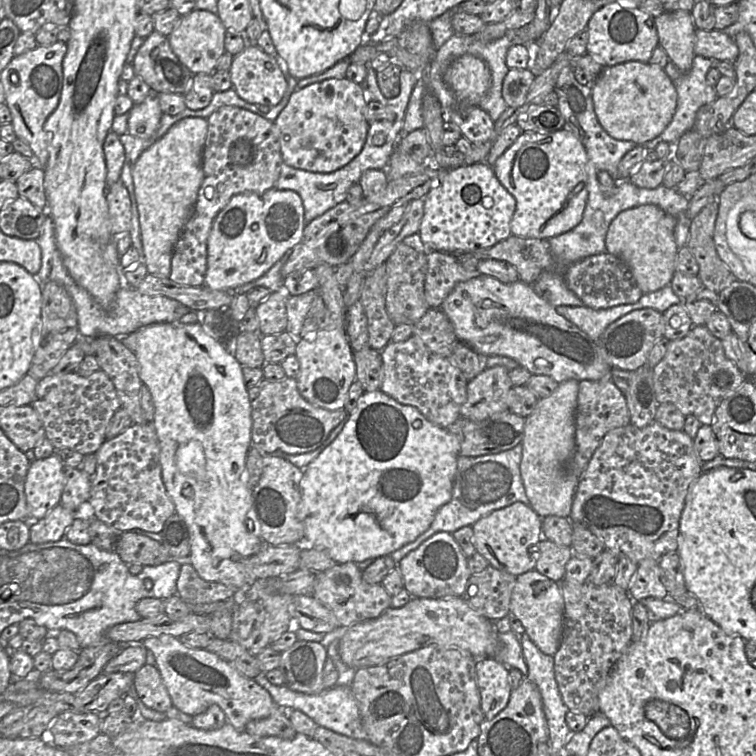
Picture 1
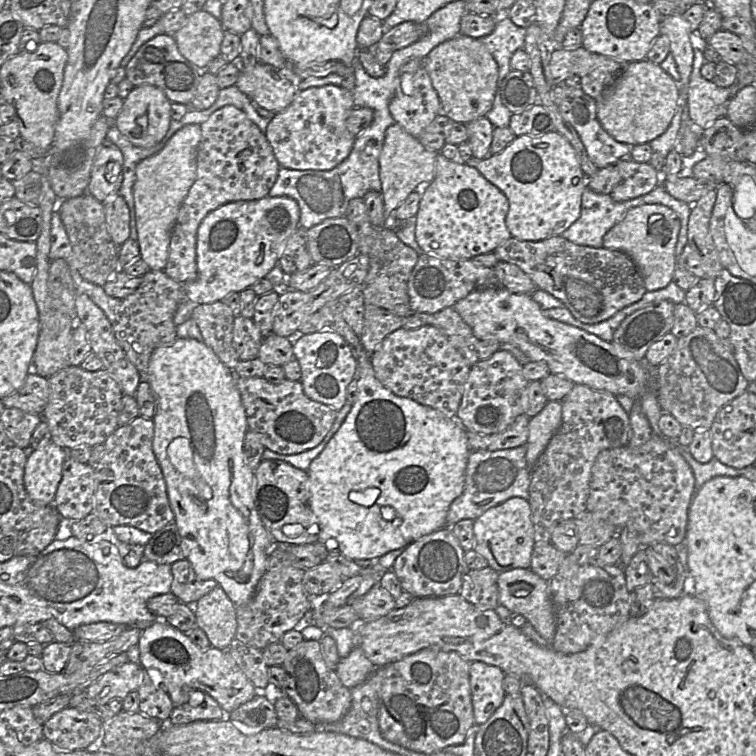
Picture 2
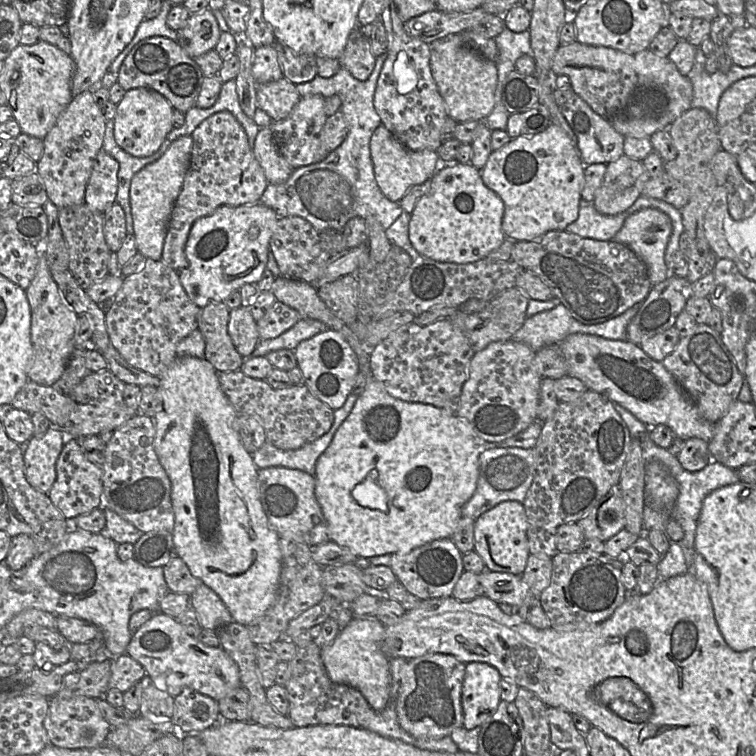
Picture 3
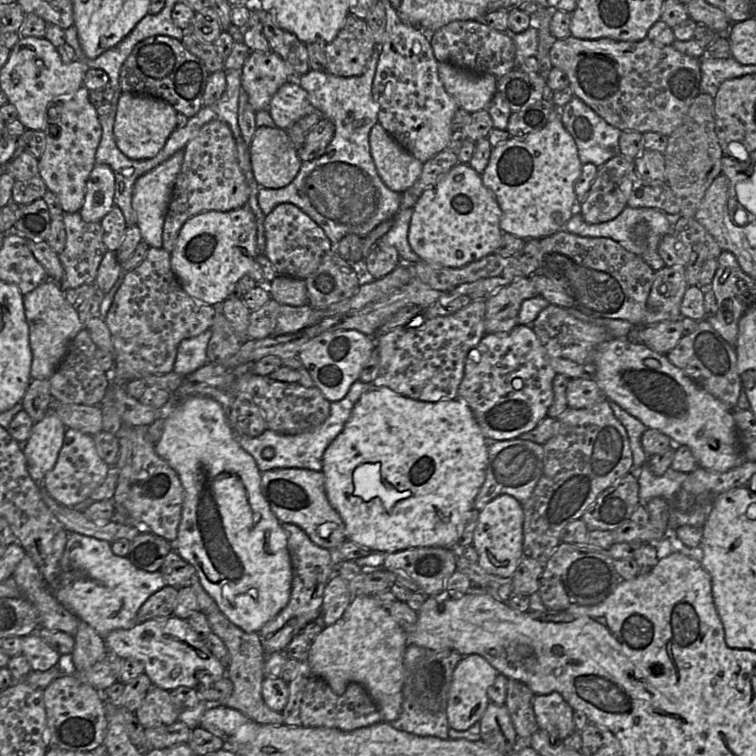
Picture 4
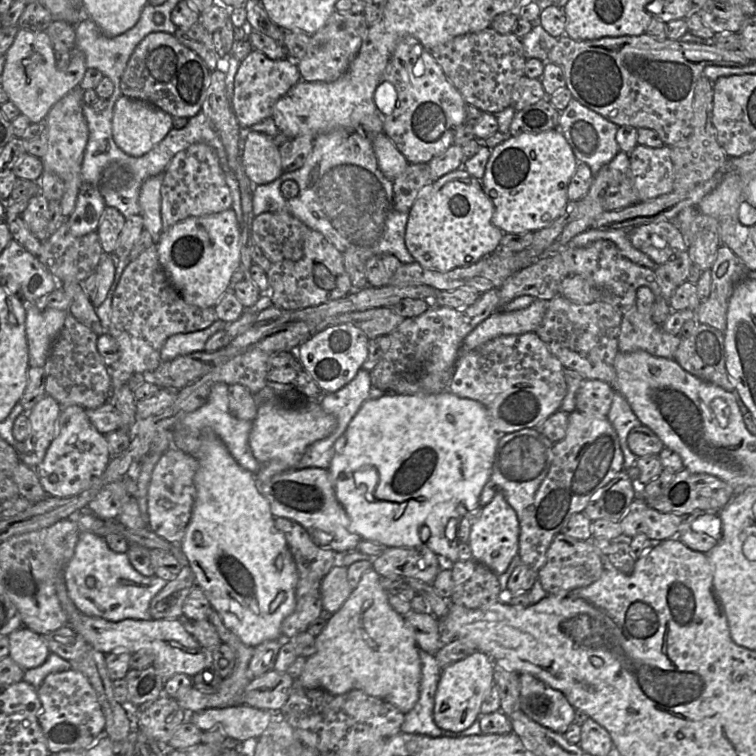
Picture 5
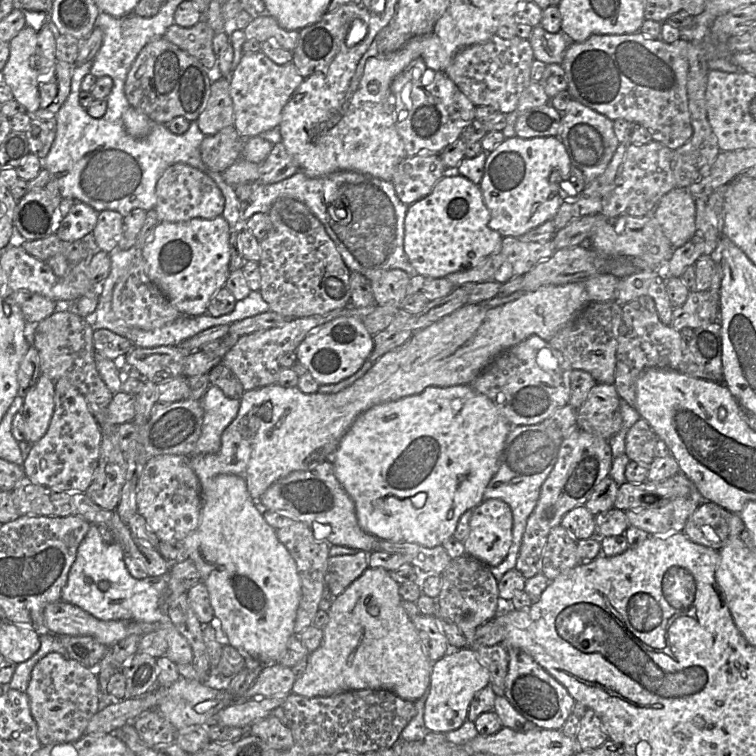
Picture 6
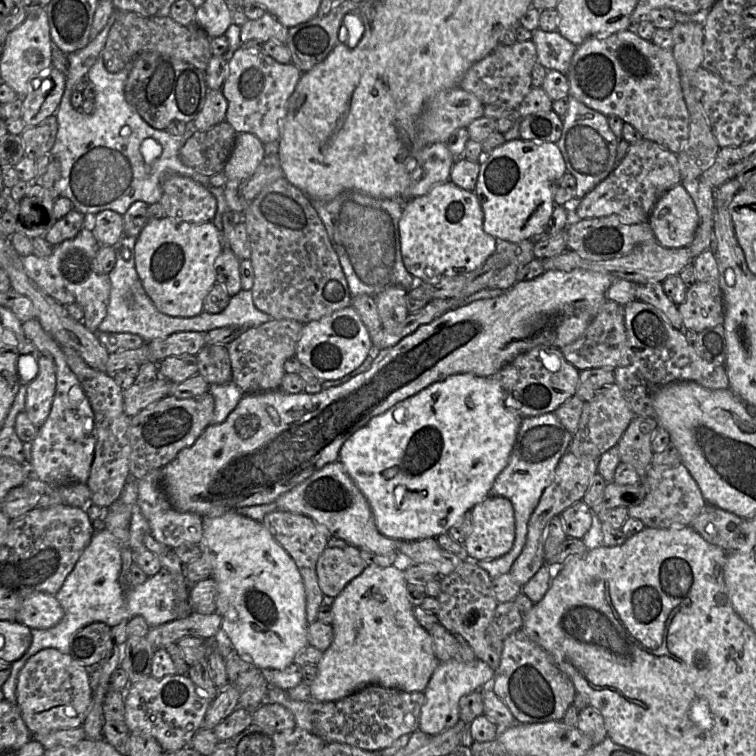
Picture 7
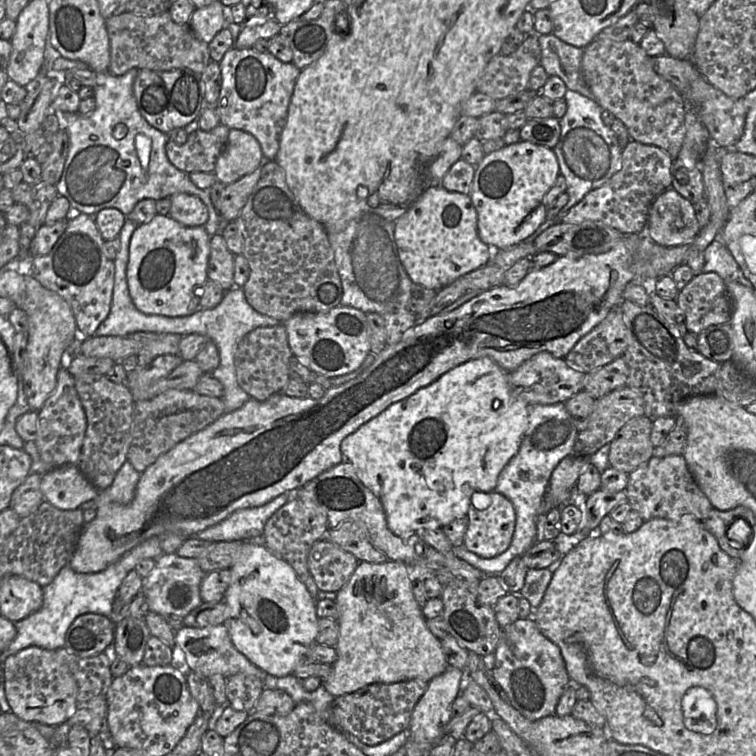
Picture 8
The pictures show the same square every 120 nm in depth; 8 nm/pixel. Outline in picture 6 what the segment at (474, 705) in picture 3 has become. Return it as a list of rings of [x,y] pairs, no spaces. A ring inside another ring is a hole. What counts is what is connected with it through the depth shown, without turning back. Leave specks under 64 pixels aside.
[[[470,647],[451,649],[433,662],[428,697],[424,708],[425,727],[431,732],[447,733],[458,729],[467,720],[469,705],[483,688],[490,686],[489,670]]]

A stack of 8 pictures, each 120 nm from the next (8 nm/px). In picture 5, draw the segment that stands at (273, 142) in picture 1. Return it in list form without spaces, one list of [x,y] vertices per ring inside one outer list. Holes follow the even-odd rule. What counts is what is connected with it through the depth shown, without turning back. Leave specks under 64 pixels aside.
[[[203,142],[177,153],[164,171],[161,187],[163,230],[189,217],[212,215],[232,208],[231,191],[215,149]]]

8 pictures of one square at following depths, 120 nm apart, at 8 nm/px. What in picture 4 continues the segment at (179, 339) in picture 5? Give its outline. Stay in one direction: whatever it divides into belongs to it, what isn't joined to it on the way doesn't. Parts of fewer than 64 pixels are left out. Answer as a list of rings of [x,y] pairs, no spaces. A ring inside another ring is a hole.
[[[208,329],[196,337],[182,340],[177,349],[173,371],[187,376],[206,365],[206,349],[211,337],[212,331]]]

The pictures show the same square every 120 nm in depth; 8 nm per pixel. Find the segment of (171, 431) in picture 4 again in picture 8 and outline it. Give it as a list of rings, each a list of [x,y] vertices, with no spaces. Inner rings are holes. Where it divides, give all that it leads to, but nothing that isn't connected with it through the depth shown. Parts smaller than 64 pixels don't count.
[[[261,540],[243,541],[241,552],[230,568],[230,585],[223,600],[228,608],[228,617],[223,625],[235,648],[256,667],[276,677],[291,675],[300,659],[317,643],[319,617],[316,600],[298,579],[294,569],[268,550]]]

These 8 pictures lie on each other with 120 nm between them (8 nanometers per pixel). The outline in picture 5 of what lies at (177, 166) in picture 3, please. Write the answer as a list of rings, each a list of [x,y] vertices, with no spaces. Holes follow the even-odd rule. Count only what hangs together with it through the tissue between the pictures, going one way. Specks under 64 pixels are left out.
[[[164,173],[157,174],[145,180],[141,187],[139,205],[144,219],[144,228],[149,231],[158,244],[162,234],[163,224],[161,217],[161,187]]]

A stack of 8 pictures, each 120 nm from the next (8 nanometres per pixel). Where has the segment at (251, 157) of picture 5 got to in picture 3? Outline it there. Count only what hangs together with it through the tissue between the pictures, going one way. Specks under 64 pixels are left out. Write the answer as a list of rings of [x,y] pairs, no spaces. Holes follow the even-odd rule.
[[[269,127],[259,130],[254,141],[253,154],[263,168],[269,184],[284,183],[294,170],[280,154]]]

